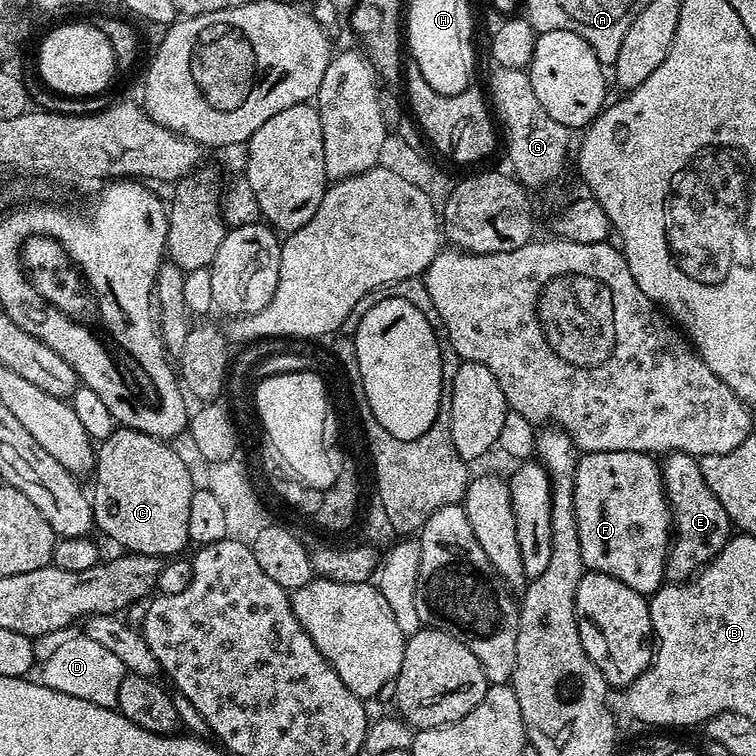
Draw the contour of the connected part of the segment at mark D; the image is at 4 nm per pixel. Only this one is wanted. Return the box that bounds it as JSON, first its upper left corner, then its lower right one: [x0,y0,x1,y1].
[40,634,128,708]

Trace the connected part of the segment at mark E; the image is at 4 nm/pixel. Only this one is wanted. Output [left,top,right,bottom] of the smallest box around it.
[662,452,734,582]

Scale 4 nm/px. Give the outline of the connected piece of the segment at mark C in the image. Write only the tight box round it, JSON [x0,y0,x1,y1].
[90,427,194,558]

